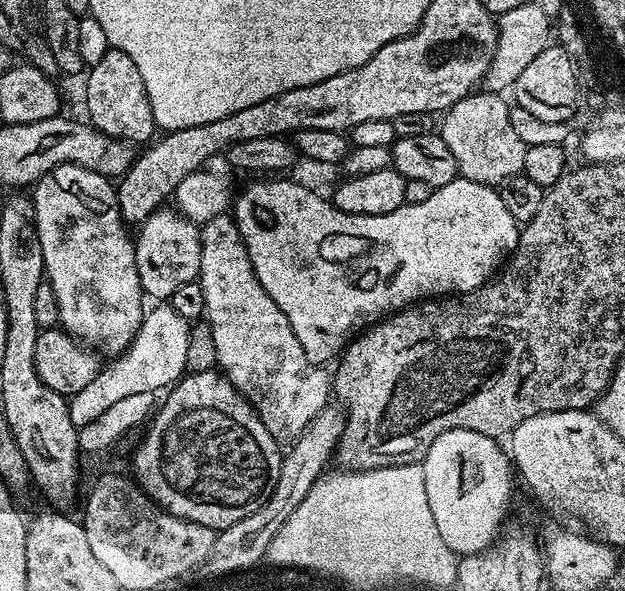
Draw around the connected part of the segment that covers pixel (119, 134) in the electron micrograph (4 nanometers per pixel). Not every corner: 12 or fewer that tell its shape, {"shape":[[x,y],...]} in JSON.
{"shape":[[126,53],[87,68],[87,122],[133,145],[157,134]]}

